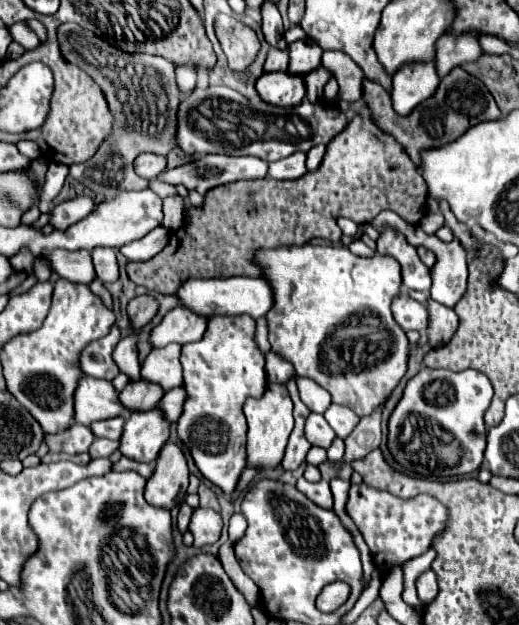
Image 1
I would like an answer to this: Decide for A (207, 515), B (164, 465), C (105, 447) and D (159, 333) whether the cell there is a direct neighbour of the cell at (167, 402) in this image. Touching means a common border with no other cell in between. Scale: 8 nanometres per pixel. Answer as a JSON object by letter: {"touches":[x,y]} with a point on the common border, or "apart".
{"A":"apart","B":"apart","C":"apart","D":"apart"}

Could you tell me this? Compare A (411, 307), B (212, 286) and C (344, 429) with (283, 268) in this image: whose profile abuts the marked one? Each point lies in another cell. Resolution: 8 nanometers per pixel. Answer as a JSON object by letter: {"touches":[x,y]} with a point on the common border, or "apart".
{"A":{"touches":[393,315]},"B":{"touches":[273,293]},"C":{"touches":[348,407]}}

